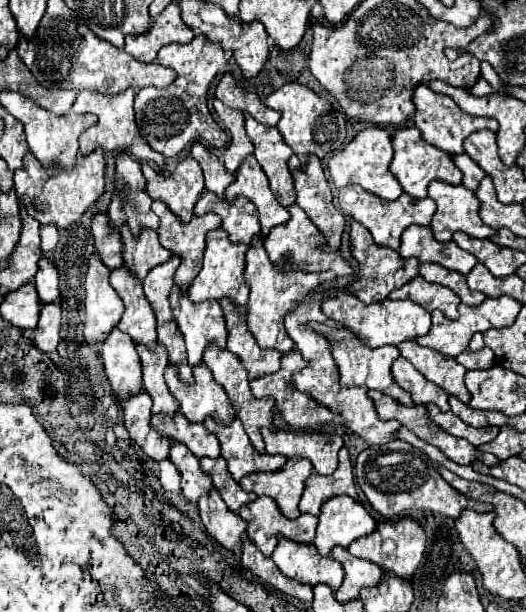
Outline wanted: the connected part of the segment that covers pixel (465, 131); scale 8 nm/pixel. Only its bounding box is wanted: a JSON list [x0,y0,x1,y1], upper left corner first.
[412,85,498,155]

